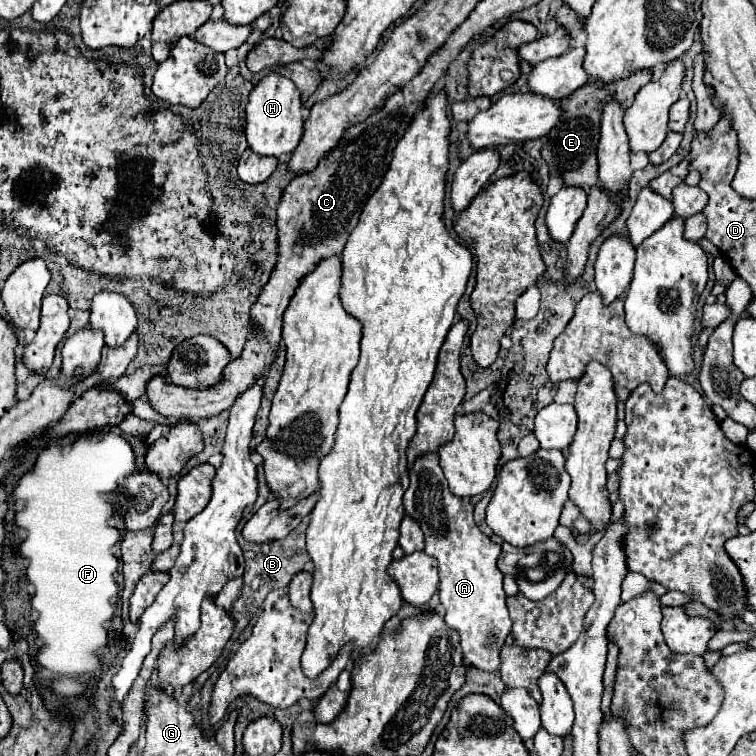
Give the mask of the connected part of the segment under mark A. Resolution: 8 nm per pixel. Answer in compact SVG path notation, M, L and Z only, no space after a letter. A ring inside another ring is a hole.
M437 454L417 458L409 470L409 488L403 494L405 514L419 522L425 534L423 552L439 562L439 596L445 622L459 632L465 660L483 672L499 670L499 652L511 632L511 618L505 606L503 574L497 568L499 546L491 542L473 520L473 506L465 498L449 494Z

